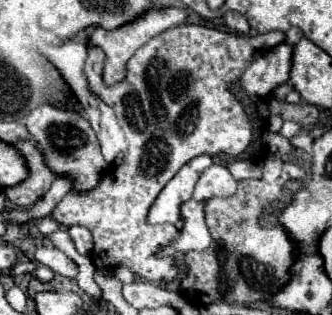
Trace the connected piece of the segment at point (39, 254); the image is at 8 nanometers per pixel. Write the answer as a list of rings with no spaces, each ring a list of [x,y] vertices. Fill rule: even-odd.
[[[52,245],[38,247],[36,249],[36,261],[50,267],[58,275],[64,275],[64,277],[70,277],[70,279],[74,279],[78,275],[78,265]]]

